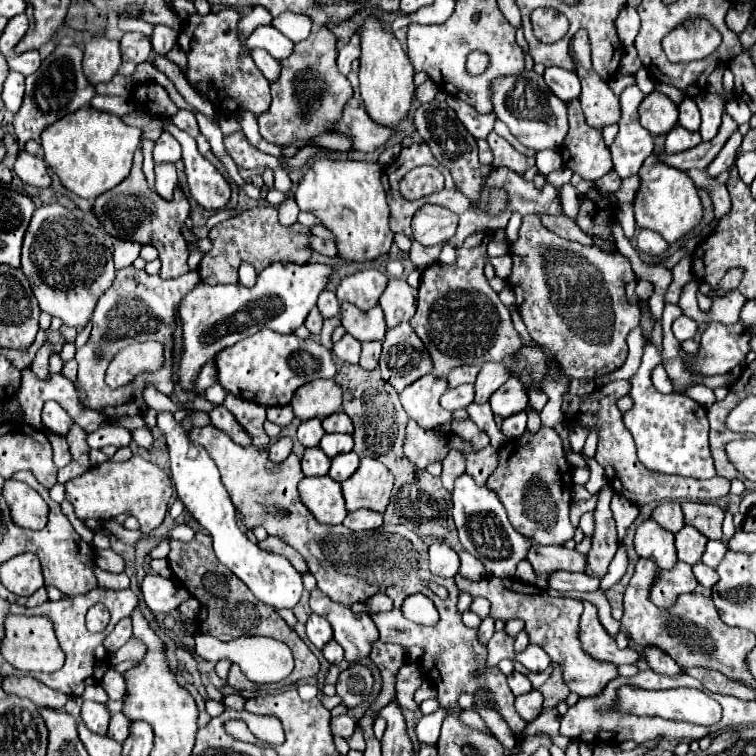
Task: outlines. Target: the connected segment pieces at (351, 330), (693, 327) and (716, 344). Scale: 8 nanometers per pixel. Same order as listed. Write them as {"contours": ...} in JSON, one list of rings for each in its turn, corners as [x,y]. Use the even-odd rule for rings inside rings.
{"contours":[[[[341,303],[341,325],[349,335],[353,335],[361,343],[381,341],[387,331],[383,311],[379,305],[375,305],[369,311],[361,311],[353,303]]],[[[681,315],[677,321],[673,321],[673,333],[675,333],[677,341],[693,339],[695,333],[697,333],[697,321],[693,321],[691,317]]],[[[711,323],[701,337],[701,351],[697,353],[699,365],[703,365],[703,375],[723,375],[741,365],[751,351],[749,341],[751,333],[747,333],[741,323]]]]}

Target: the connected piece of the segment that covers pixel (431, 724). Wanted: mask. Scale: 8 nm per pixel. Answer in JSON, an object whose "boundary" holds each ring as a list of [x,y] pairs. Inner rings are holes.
{"boundary":[[[443,707],[431,715],[423,715],[421,721],[417,723],[417,739],[419,743],[423,745],[437,745],[437,739],[439,739],[439,727],[443,723]]]}

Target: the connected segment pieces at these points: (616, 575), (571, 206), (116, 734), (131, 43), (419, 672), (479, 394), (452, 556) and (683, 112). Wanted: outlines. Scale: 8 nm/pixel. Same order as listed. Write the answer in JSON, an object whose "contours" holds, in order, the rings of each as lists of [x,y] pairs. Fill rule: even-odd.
{"contours":[[[[621,543],[621,545],[619,545],[617,555],[613,557],[613,561],[611,561],[611,565],[609,565],[607,575],[601,579],[599,591],[607,591],[613,583],[617,583],[617,581],[623,577],[623,573],[625,573],[625,571],[627,571],[627,553],[625,553],[625,545]]],[[[567,183],[563,185],[561,189],[561,203],[563,203],[563,211],[569,219],[575,219],[577,217],[577,211],[579,211],[579,205],[581,205],[581,195]]],[[[115,713],[111,717],[111,723],[109,723],[109,731],[107,735],[119,743],[123,743],[129,735],[129,727],[131,727],[131,719],[125,715],[125,713]]],[[[125,33],[121,39],[121,55],[123,61],[143,63],[151,55],[151,41],[143,33]]],[[[409,663],[399,671],[399,677],[397,677],[397,701],[399,701],[399,705],[403,709],[411,709],[411,711],[419,709],[413,695],[421,687],[423,679],[425,679],[425,673],[423,673],[423,669],[419,665]]],[[[487,361],[475,381],[475,401],[485,403],[489,401],[489,397],[511,377],[511,369],[503,363],[493,363]]],[[[433,543],[429,547],[429,571],[441,577],[455,577],[459,571],[459,557],[447,543]]],[[[689,97],[679,105],[679,125],[683,125],[689,131],[697,131],[699,125],[701,125],[699,109],[697,109],[695,101],[689,99]]]]}

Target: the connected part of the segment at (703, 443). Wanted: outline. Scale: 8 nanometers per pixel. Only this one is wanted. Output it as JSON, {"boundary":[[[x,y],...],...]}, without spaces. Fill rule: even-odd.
{"boundary":[[[641,301],[641,329],[645,337],[643,359],[637,373],[629,379],[631,391],[629,397],[633,399],[633,407],[623,413],[623,423],[635,439],[639,461],[653,471],[689,471],[689,473],[673,473],[683,477],[695,479],[711,479],[717,475],[711,449],[709,449],[709,421],[707,411],[695,401],[685,395],[663,395],[651,383],[651,371],[661,365],[661,351],[651,343],[655,317],[649,309],[647,301]]]}

